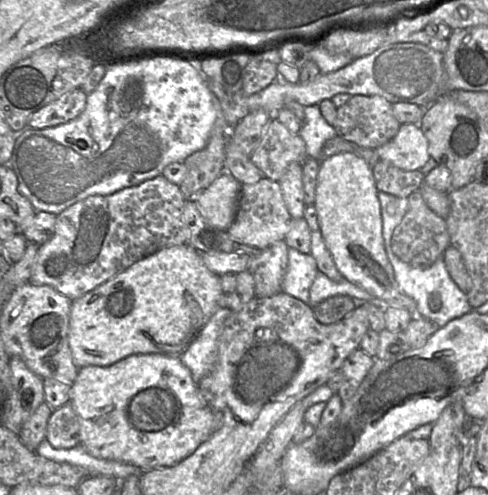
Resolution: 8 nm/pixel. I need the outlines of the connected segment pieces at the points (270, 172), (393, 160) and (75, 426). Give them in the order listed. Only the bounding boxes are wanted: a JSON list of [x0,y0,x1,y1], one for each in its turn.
[[250,119,307,182],[376,124,430,171],[45,402,80,449]]

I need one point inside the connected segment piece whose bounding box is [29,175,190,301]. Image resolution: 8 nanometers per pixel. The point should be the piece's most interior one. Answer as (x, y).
(94, 239)

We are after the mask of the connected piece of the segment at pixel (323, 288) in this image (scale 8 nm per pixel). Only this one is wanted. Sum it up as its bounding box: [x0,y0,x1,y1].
[309,272,383,307]

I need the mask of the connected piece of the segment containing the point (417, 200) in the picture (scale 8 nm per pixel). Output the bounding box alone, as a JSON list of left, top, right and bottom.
[392,190,451,269]

